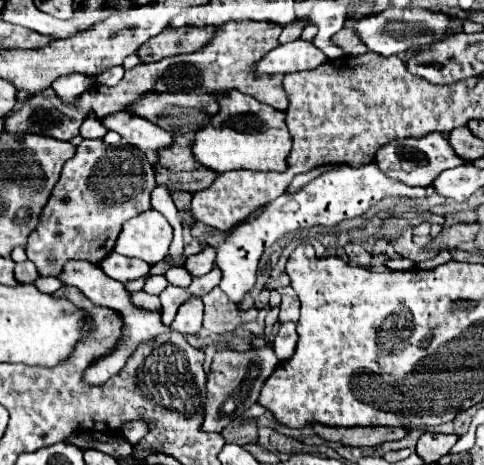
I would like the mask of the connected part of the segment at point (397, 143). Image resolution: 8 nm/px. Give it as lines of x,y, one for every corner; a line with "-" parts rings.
428,133
424,137
404,137
404,139
394,139
394,141
386,143
386,145
382,145
378,149
376,157
374,157
374,163
390,179
398,179
398,181
402,181
406,185
428,187
444,169
458,167
458,165
464,163
464,159
454,153
454,149
450,147
446,135

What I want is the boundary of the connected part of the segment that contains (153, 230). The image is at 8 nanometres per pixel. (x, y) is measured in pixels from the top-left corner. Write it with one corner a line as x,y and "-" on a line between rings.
151,208
124,223
114,251
154,265
168,255
172,239
171,225
161,213

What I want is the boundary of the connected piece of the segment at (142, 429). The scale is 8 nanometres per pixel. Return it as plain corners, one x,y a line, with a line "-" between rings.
142,421
126,423
126,427
122,427
122,435
124,435
132,445
134,445
136,441
140,441
146,431
148,431
148,427
146,427
146,423
142,423

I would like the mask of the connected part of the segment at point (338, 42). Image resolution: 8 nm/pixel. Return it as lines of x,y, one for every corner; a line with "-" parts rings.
350,29
338,31
330,41
332,41
336,47
340,47
346,55
350,55
350,57
358,57
358,55
366,53
364,43
362,43
362,41
354,35
354,31
350,31

